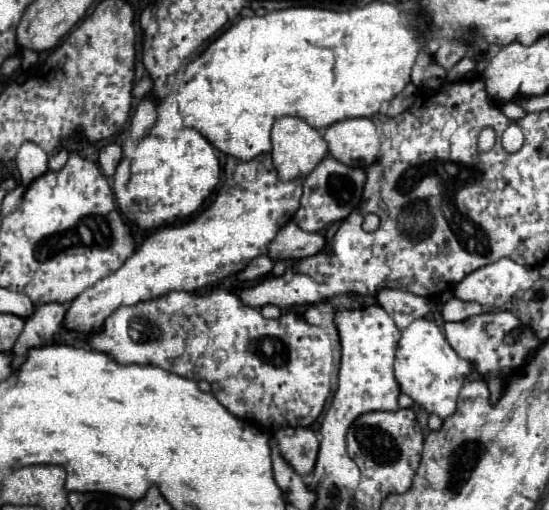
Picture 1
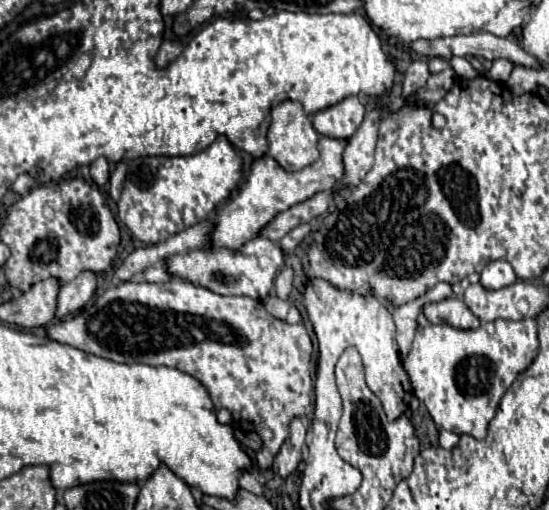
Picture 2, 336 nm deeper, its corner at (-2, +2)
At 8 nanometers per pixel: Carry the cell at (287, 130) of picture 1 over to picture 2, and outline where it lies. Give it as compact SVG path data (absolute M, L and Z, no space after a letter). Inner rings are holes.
M282 101L270 111L270 129L268 129L268 153L286 169L300 171L318 159L318 133L314 131L310 117L304 113L298 101Z

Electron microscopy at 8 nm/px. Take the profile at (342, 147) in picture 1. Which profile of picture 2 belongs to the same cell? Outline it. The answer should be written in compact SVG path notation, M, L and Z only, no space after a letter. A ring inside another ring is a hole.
M350 95L312 115L312 125L320 135L334 139L350 139L364 119L364 105L356 95Z

